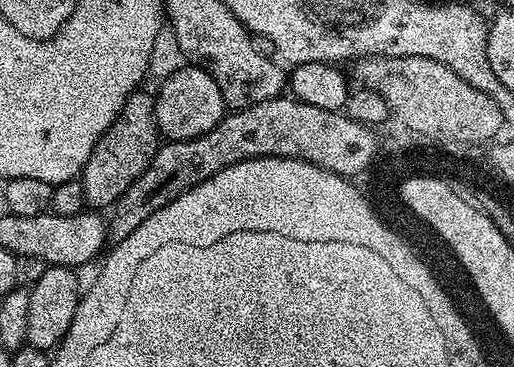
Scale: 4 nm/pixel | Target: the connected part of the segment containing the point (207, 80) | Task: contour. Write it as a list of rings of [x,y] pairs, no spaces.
[[[185,64],[182,70],[167,75],[165,83],[155,90],[153,111],[162,139],[186,142],[215,129],[225,117],[227,107],[223,100],[223,92],[219,92],[219,84],[215,84],[213,77],[202,67]]]

